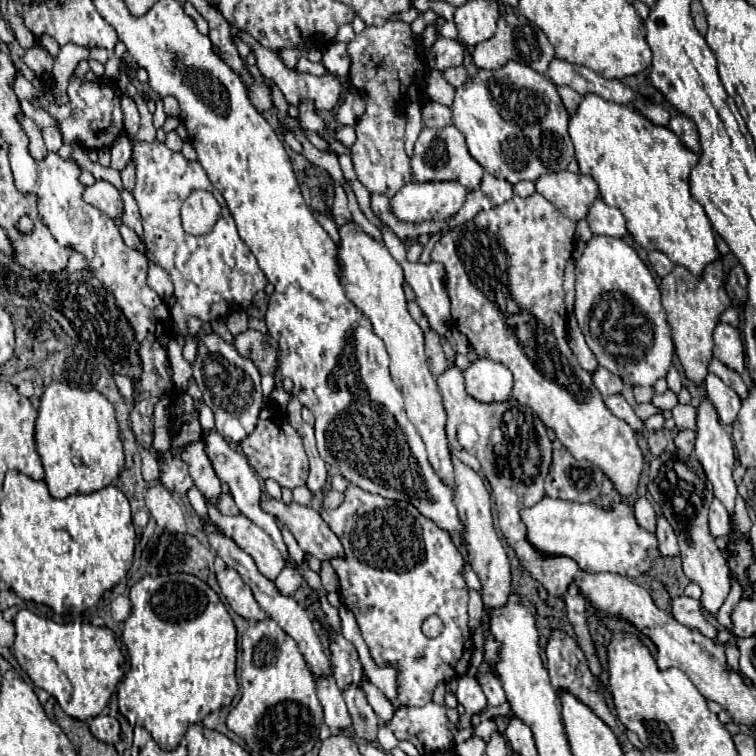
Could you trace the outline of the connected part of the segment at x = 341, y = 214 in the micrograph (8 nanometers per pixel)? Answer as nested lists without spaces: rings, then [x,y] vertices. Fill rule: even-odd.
[[[329,174],[328,178],[334,184],[334,200],[333,208],[331,208],[331,214],[333,214],[333,220],[337,224],[343,224],[343,222],[351,222],[351,214],[347,210],[347,195],[344,188],[337,183]]]

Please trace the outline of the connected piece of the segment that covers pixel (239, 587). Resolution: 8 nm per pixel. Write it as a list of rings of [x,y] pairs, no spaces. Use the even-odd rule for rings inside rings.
[[[225,568],[217,572],[217,582],[225,600],[239,616],[243,616],[249,622],[259,622],[267,618],[267,614],[255,602],[251,588],[241,580],[241,576],[233,568]]]

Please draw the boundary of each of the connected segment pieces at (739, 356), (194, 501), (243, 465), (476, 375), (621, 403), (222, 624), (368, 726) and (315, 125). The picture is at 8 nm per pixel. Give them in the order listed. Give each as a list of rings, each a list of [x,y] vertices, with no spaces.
[[[719,322],[713,332],[713,342],[715,342],[713,356],[741,374],[745,368],[745,350],[741,334],[733,326]]]
[[[193,486],[189,492],[187,492],[187,498],[191,502],[191,506],[195,508],[195,512],[201,516],[201,518],[207,518],[207,506],[205,506],[205,500],[203,500],[203,494]]]
[[[215,428],[203,432],[203,442],[205,442],[205,452],[207,452],[207,456],[209,456],[209,460],[211,460],[213,468],[215,468],[217,478],[229,486],[231,496],[233,496],[237,508],[239,508],[239,510],[241,510],[241,512],[243,512],[251,522],[255,522],[257,526],[261,526],[261,528],[263,528],[263,530],[273,538],[273,542],[275,542],[275,546],[281,550],[281,554],[287,558],[287,548],[285,548],[285,544],[283,544],[281,530],[279,530],[275,518],[273,518],[271,514],[263,512],[261,506],[259,506],[261,484],[259,484],[259,478],[255,476],[253,468],[247,464],[247,458],[245,458],[241,452],[237,452],[237,450],[235,450],[235,448],[233,448],[233,446],[231,446],[231,444],[229,444],[229,442],[227,442],[227,440],[225,440],[225,438],[215,430]]]
[[[479,358],[463,372],[467,392],[479,402],[505,402],[511,398],[511,372],[493,360]]]
[[[621,394],[607,397],[605,404],[607,404],[607,408],[609,408],[615,416],[623,418],[635,432],[639,432],[641,428],[644,428],[644,422],[639,420],[639,416],[633,412],[633,408],[627,404],[627,400],[625,400]]]
[[[169,574],[145,576],[131,586],[133,610],[125,620],[123,642],[129,652],[131,670],[119,684],[119,712],[133,726],[149,730],[163,750],[177,748],[189,724],[199,724],[207,714],[229,706],[239,692],[235,678],[235,624],[219,596],[197,576]]]
[[[347,688],[347,692],[343,692],[343,698],[347,702],[357,736],[363,740],[375,740],[379,718],[375,716],[373,708],[369,706],[363,690],[361,688]]]
[[[305,100],[305,102],[299,104],[299,120],[301,120],[301,126],[307,128],[307,130],[313,130],[313,132],[323,132],[325,130],[325,122],[317,114],[311,100]]]

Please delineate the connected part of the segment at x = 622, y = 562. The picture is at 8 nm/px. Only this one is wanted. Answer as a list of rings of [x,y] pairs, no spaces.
[[[545,496],[531,508],[521,510],[521,520],[527,526],[527,542],[543,556],[567,556],[587,574],[611,572],[621,576],[639,576],[651,568],[655,560],[657,538],[641,530],[627,504],[601,508],[599,504],[579,504],[553,500]]]

